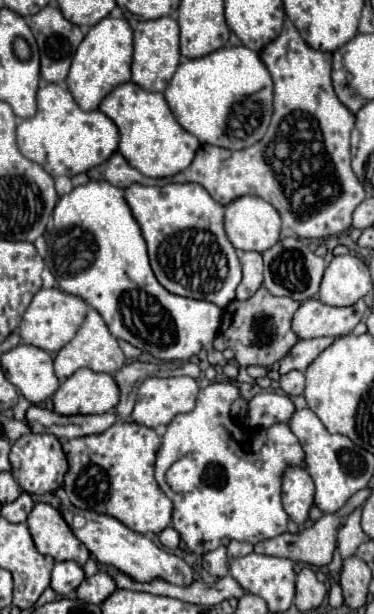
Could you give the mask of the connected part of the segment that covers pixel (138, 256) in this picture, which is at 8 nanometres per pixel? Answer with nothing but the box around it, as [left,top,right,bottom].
[46,180,222,360]

